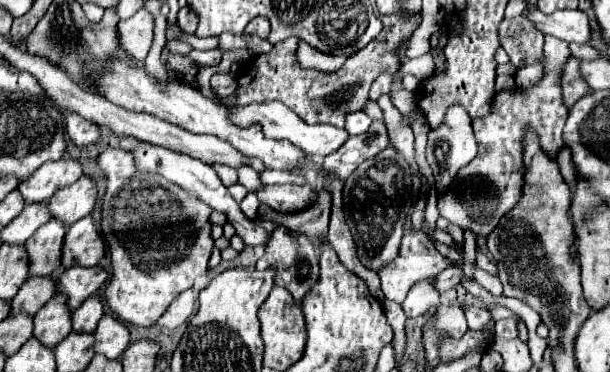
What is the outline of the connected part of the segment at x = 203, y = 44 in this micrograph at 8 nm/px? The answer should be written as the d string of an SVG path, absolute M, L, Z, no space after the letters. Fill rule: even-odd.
M180 30L180 36L178 36L176 40L178 40L178 42L186 42L186 44L190 44L190 46L196 48L196 50L212 50L212 48L216 48L218 36L198 38L198 36L194 36L194 34L186 34L184 30Z

